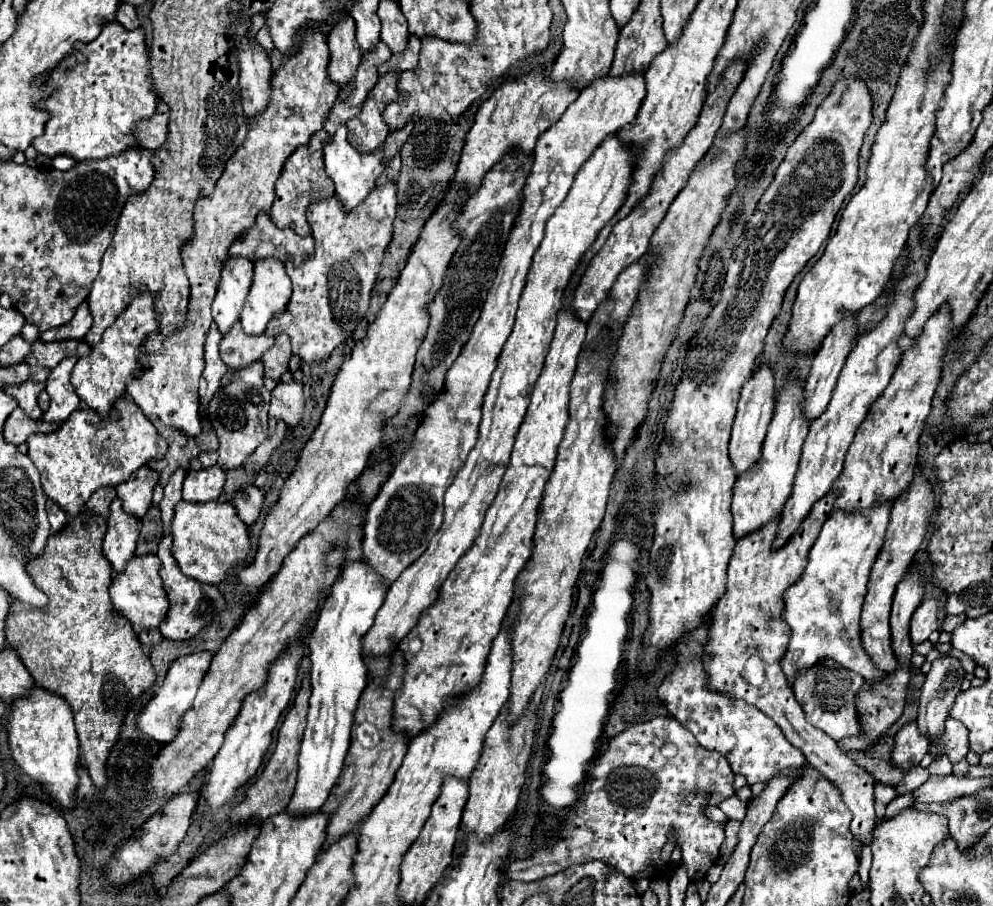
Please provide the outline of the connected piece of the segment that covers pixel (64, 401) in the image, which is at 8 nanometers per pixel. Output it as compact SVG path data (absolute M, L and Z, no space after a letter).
M67 358L49 374L47 394L51 396L51 404L49 404L49 410L43 414L45 422L61 424L71 416L71 412L75 412L79 408L77 392L75 392L73 384L69 382L75 362L77 362L77 358Z

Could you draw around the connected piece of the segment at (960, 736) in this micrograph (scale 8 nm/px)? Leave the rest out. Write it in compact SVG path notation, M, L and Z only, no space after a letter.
M947 718L945 720L945 730L941 734L941 738L937 738L937 746L947 752L951 762L959 762L961 758L965 758L965 754L969 752L969 740L967 740L967 730L961 722L957 722L955 718Z

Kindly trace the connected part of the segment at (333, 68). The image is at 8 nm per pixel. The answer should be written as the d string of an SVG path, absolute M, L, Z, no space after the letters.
M345 16L335 24L327 44L331 52L329 78L343 88L357 74L357 66L361 62L361 52L357 50L355 40L355 22L351 16Z

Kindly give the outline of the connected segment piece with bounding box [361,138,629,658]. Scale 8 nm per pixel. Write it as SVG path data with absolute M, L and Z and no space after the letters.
M609 138L609 142L599 146L597 154L585 162L581 174L577 174L573 182L573 190L569 190L569 198L565 198L565 202L557 208L557 214L549 218L545 238L541 240L527 274L527 284L519 300L513 332L501 350L497 368L485 394L477 444L445 492L443 526L431 538L429 548L389 586L387 598L379 608L371 630L361 640L363 658L379 658L379 654L387 656L389 650L397 648L397 644L417 626L421 614L435 604L441 584L453 572L469 546L473 546L485 512L497 496L499 484L511 460L515 436L525 418L533 384L543 370L557 322L557 312L563 306L563 290L601 226L605 226L605 222L609 222L609 218L615 214L617 206L621 206L621 198L625 198L625 186L629 186L629 154L621 150L621 142L617 142L617 138Z

